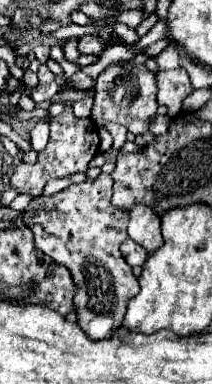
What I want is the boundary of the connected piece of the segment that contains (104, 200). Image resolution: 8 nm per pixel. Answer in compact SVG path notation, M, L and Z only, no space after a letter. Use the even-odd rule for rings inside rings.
M101 173L93 181L87 179L77 185L73 183L51 197L35 197L23 213L25 225L35 235L37 249L71 271L79 289L75 295L77 323L93 339L107 339L113 335L121 337L127 333L127 329L121 325L127 299L135 295L133 291L139 291L139 281L119 249L129 237L129 213L111 205L111 187L111 175Z

